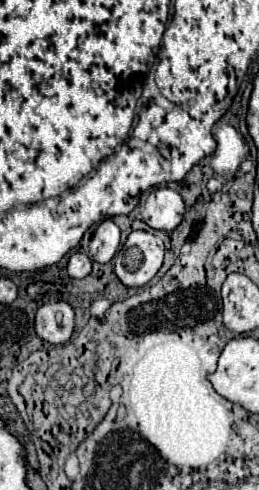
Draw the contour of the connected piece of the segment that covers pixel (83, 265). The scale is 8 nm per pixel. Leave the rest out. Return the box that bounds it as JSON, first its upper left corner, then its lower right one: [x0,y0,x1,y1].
[66,252,92,278]

